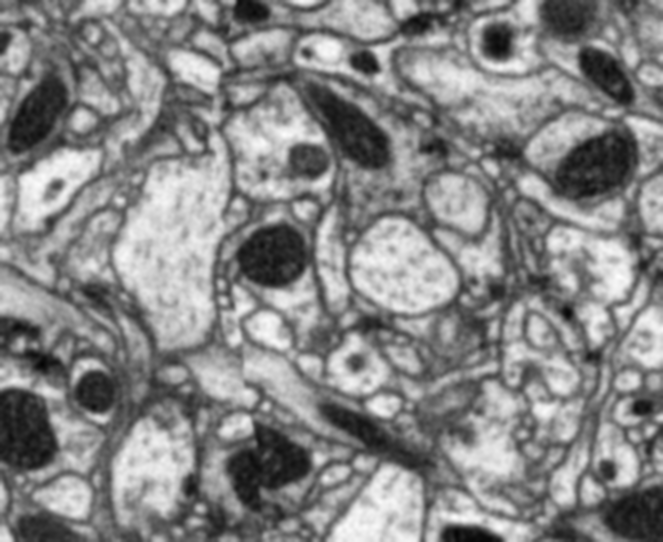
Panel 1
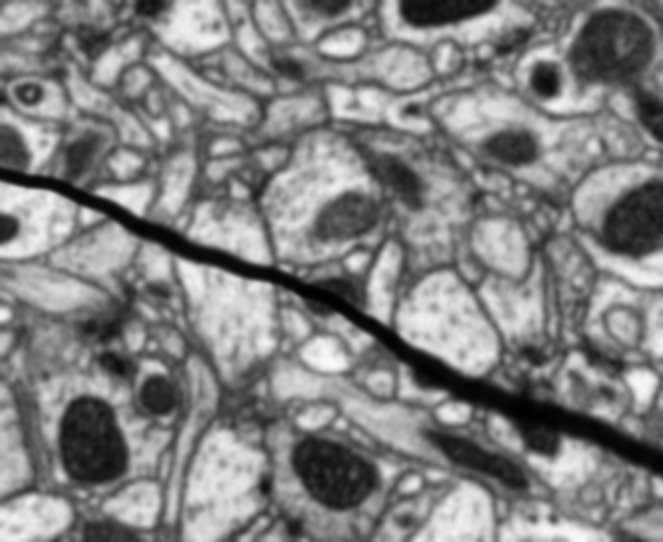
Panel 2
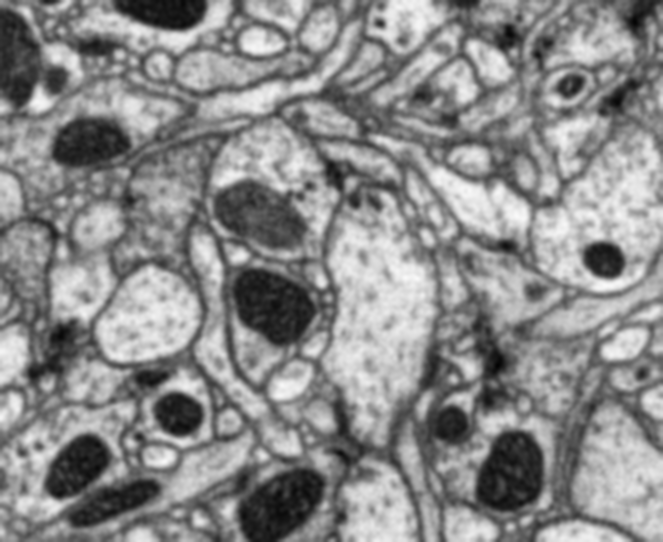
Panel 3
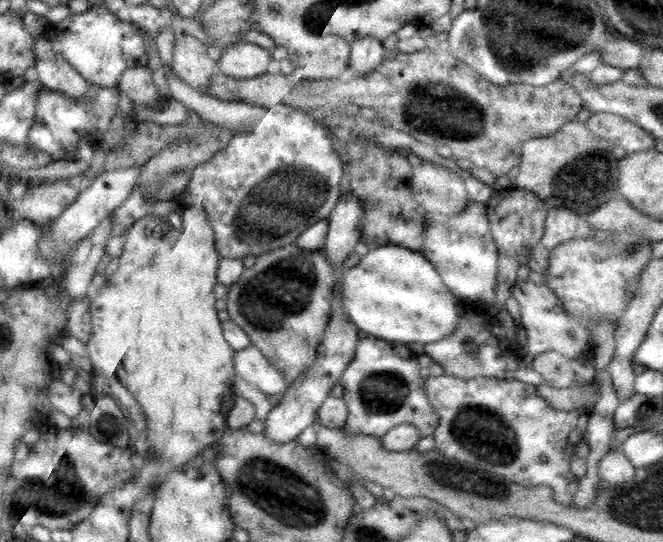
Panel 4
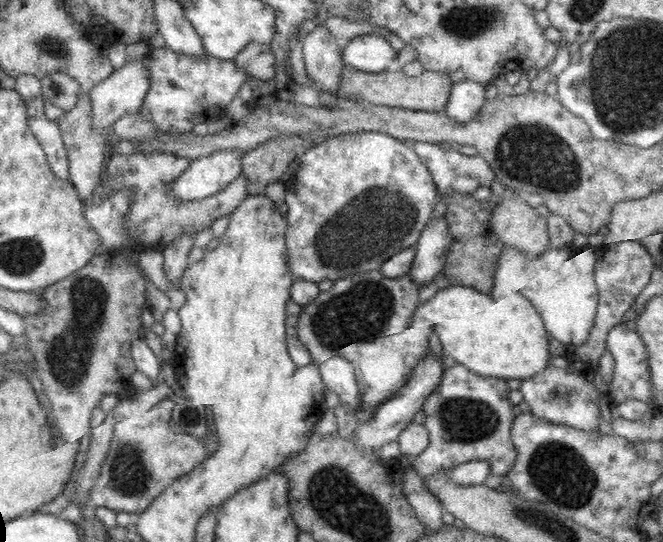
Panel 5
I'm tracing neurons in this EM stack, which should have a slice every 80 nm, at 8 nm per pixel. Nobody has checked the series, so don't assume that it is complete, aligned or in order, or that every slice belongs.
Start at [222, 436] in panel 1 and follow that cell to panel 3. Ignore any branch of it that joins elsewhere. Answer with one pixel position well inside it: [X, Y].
[211, 351]

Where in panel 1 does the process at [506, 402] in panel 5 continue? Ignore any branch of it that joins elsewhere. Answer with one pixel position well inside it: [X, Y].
[355, 368]

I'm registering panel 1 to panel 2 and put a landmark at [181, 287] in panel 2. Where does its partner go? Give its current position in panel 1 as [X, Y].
[117, 287]

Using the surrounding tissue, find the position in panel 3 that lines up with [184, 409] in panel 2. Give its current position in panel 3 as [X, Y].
[421, 438]

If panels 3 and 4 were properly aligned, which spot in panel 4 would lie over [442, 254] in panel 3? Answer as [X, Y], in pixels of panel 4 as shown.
[87, 290]

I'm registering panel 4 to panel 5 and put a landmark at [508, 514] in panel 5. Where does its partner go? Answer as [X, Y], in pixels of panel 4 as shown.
[435, 478]

